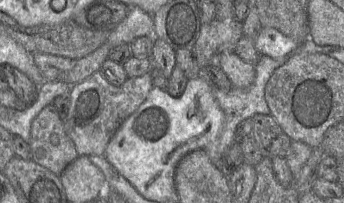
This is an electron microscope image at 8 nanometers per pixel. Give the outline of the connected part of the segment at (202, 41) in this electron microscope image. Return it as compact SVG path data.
M216 18L208 24L203 24L193 47L199 67L210 65L220 67L220 55L234 52L236 44L242 36L242 23L236 19L221 21Z

